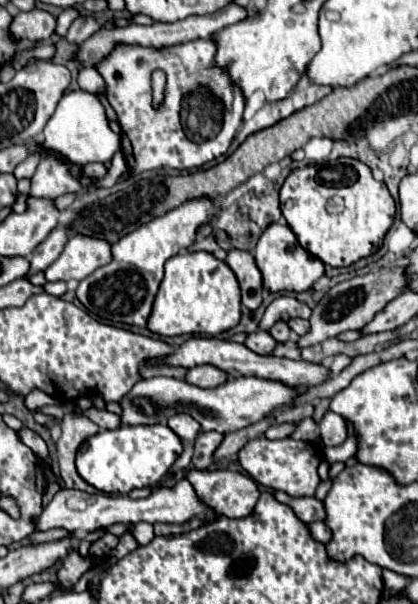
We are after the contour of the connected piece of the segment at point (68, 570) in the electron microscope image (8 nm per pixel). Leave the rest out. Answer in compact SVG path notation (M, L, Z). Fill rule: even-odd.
M71 552L67 558L63 558L63 564L59 568L59 582L63 584L63 588L71 588L91 566L91 556L89 558L81 558L79 552Z

